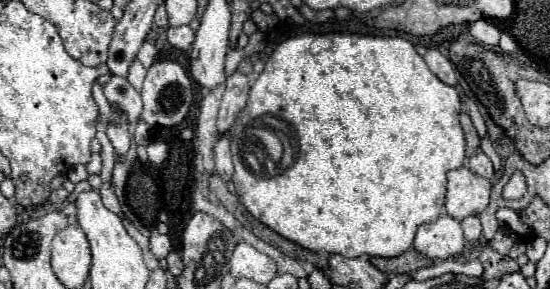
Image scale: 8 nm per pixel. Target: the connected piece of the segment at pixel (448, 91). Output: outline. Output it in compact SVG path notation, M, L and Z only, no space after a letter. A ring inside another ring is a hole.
M314 34L294 36L294 38L288 38L276 46L276 50L268 58L264 70L260 72L254 86L250 88L248 106L240 114L238 126L232 128L230 144L232 144L232 156L234 156L234 168L236 168L232 182L236 186L236 192L242 200L242 204L246 206L246 210L254 218L258 218L260 222L270 226L280 236L284 236L284 238L288 238L308 250L314 250L314 252L324 250L328 254L342 254L346 258L400 256L402 252L406 252L412 246L418 226L434 222L442 214L444 196L446 196L446 172L464 166L466 138L464 138L464 130L460 126L460 108L462 108L462 102L460 102L456 88L438 80L428 70L424 58L416 52L412 42L408 42L406 38L360 36L360 34L328 34L324 38L318 38ZM248 128L274 132L278 136L278 140L282 142L282 158L278 162L274 162L270 158L270 154L266 152L266 146L262 144L262 140L252 136Z

